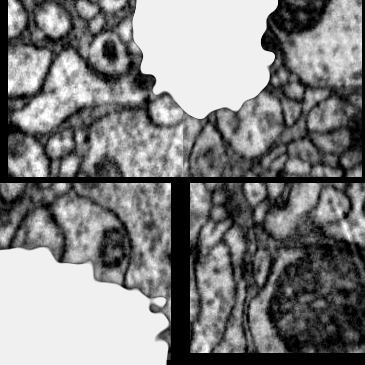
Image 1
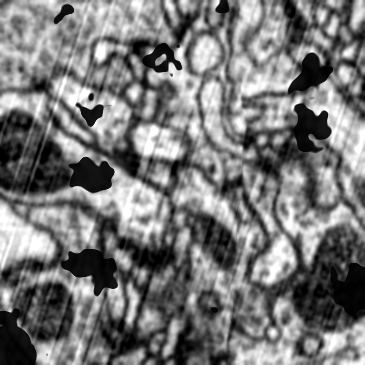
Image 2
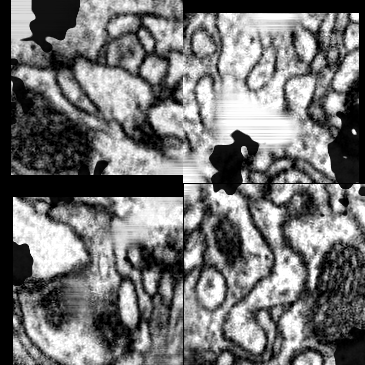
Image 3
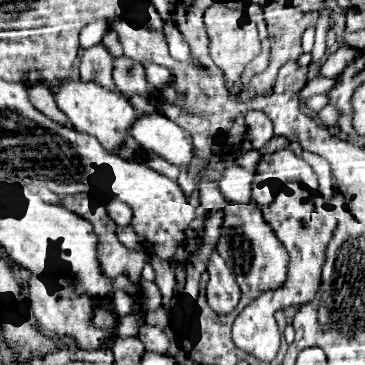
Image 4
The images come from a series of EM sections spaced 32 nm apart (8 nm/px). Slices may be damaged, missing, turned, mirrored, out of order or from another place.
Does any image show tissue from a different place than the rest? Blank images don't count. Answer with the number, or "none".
1

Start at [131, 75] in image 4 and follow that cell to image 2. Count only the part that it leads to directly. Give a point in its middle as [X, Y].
[134, 93]

